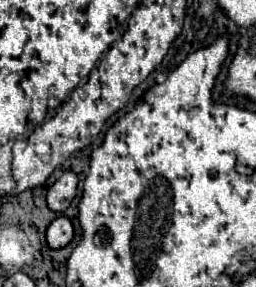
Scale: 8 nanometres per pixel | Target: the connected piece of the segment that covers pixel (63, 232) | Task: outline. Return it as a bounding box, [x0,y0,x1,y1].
[46,216,74,248]

